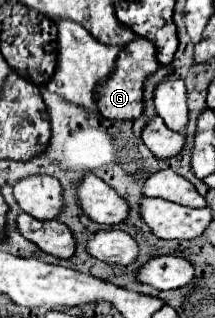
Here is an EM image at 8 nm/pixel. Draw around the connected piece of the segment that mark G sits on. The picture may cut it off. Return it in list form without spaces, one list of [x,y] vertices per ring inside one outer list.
[[[135,37],[127,43],[117,55],[115,71],[95,87],[99,113],[107,119],[137,119],[143,113],[143,81],[155,71],[155,67],[159,67],[159,61],[155,59],[155,45],[149,39]]]

